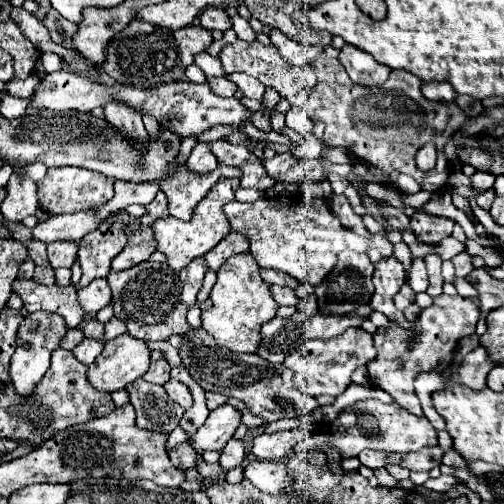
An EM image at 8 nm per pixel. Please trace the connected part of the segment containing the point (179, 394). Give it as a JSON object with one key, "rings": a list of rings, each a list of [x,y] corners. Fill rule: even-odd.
{"rings":[[[168,380],[168,382],[164,384],[164,388],[166,388],[168,396],[170,396],[174,402],[178,402],[182,408],[190,408],[190,406],[194,404],[194,400],[192,400],[192,392],[188,390],[186,384],[176,382],[176,380]]]}

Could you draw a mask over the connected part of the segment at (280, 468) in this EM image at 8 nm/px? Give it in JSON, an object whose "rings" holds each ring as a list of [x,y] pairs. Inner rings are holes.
{"rings":[[[252,460],[244,468],[244,476],[262,492],[268,494],[284,494],[290,486],[290,478],[286,472],[286,464],[282,462],[260,462]]]}

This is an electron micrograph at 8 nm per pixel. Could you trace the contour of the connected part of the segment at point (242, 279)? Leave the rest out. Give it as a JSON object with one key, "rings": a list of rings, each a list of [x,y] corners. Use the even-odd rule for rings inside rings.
{"rings":[[[250,252],[230,256],[218,270],[218,280],[210,292],[212,308],[202,312],[202,328],[216,338],[220,346],[232,352],[256,352],[260,342],[260,326],[276,316],[278,304],[272,298],[270,286],[260,278],[260,266]]]}

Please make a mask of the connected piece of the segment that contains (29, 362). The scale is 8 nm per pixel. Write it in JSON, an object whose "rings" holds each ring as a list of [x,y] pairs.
{"rings":[[[38,310],[24,318],[22,326],[18,328],[18,346],[16,346],[16,352],[12,354],[12,362],[10,362],[10,378],[14,382],[14,390],[18,390],[20,396],[34,394],[36,386],[40,384],[42,376],[46,374],[46,370],[50,366],[50,356],[52,356],[54,348],[60,348],[60,342],[66,336],[66,332],[68,332],[66,322],[62,320],[62,316],[58,316],[54,312]]]}

